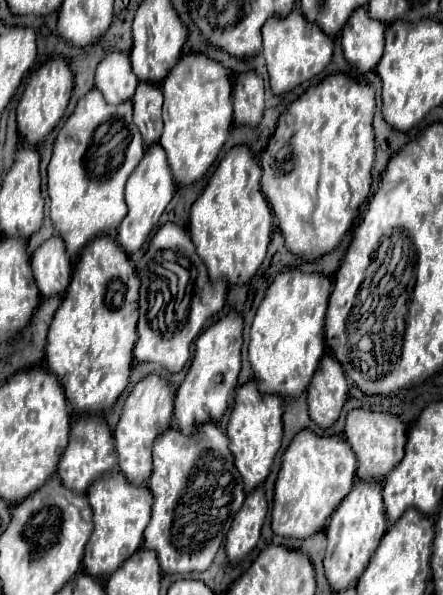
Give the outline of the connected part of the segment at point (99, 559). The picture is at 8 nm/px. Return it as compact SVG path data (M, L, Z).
M110 473L108 477L100 477L100 481L88 489L88 501L92 505L94 533L88 541L82 567L90 577L104 579L140 549L142 533L152 517L152 493L148 487L132 489L132 485L124 485L124 477Z

